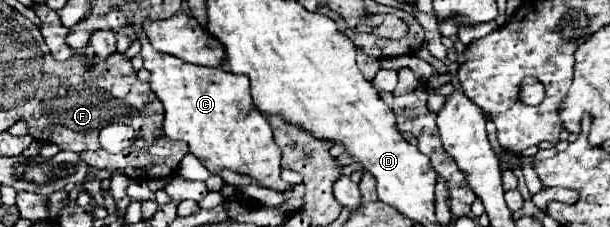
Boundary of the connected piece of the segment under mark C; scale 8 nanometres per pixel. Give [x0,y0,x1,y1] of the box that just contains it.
[136,31,292,193]

